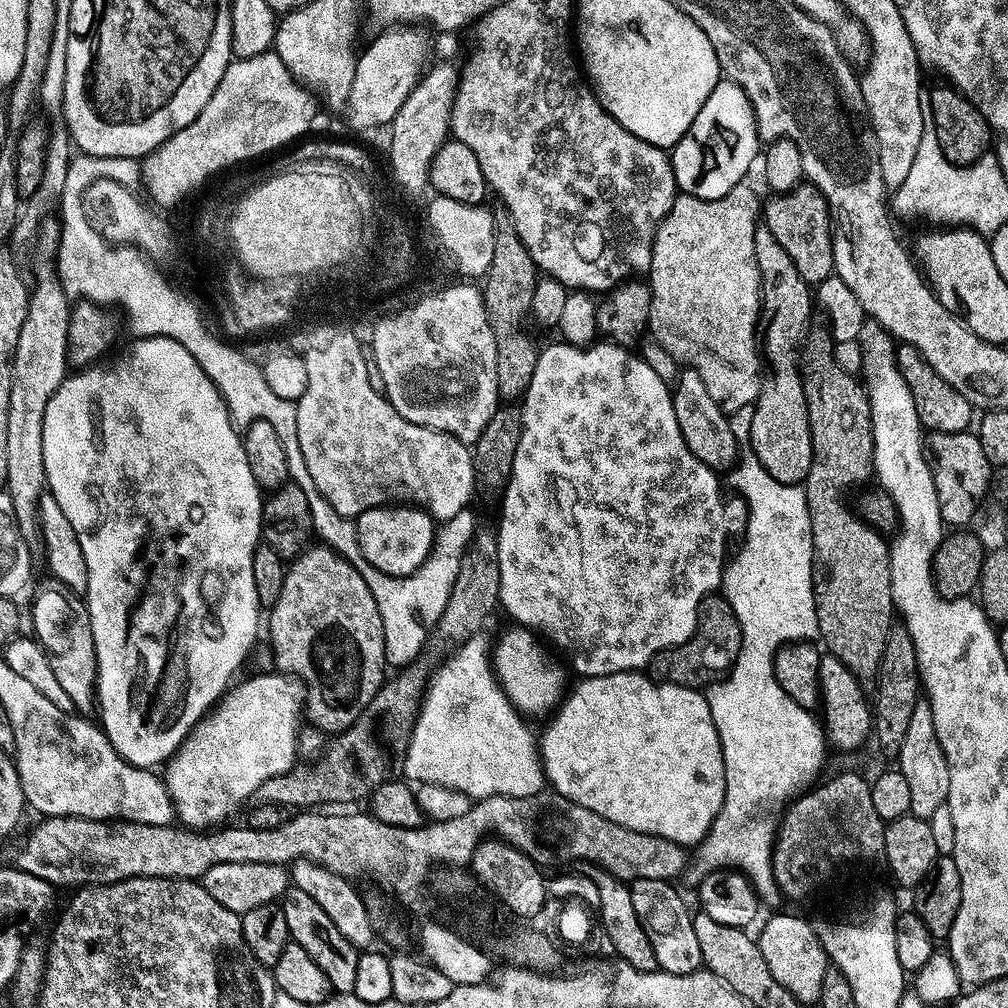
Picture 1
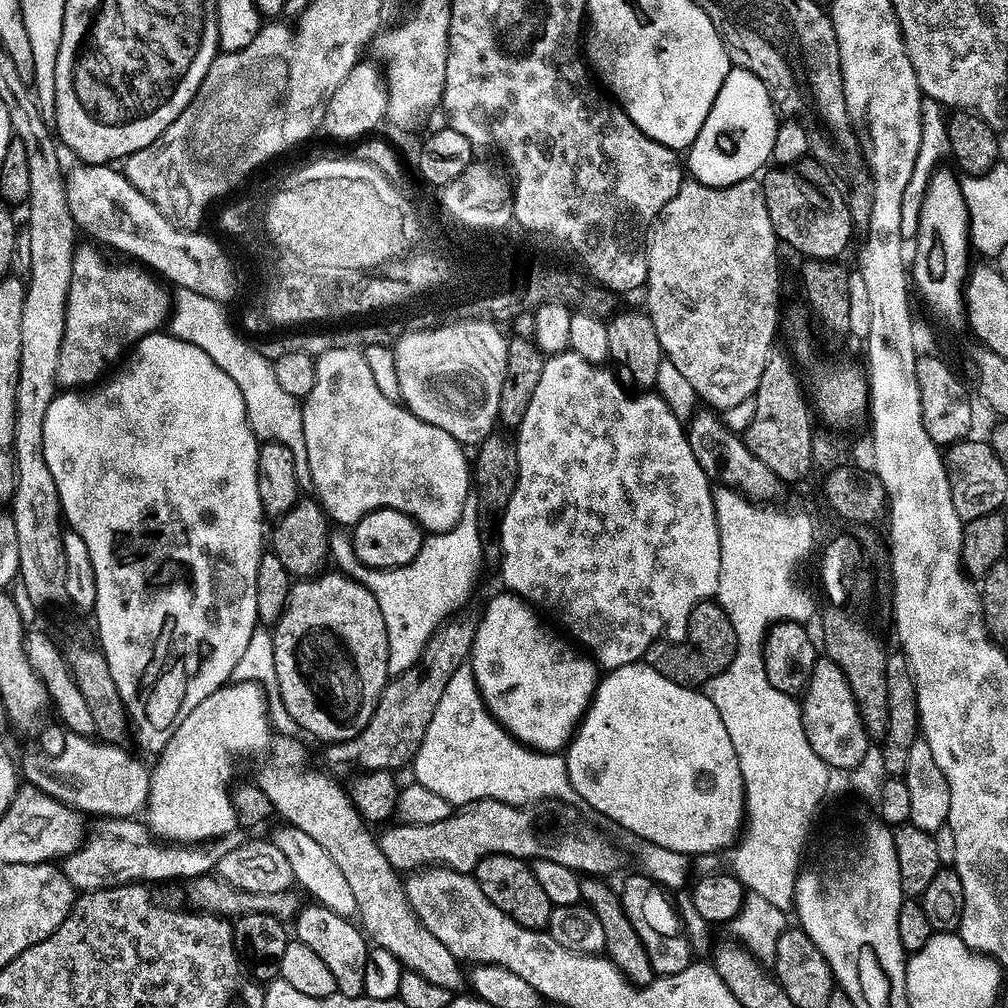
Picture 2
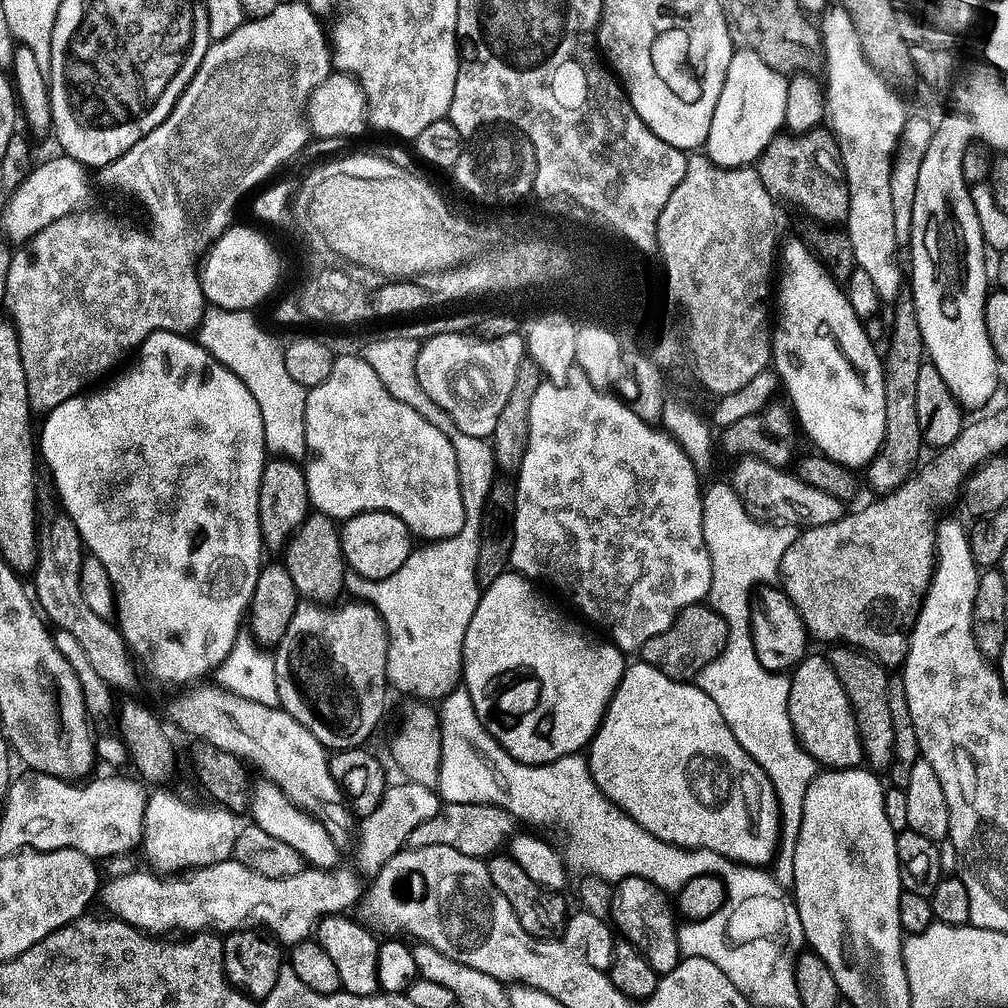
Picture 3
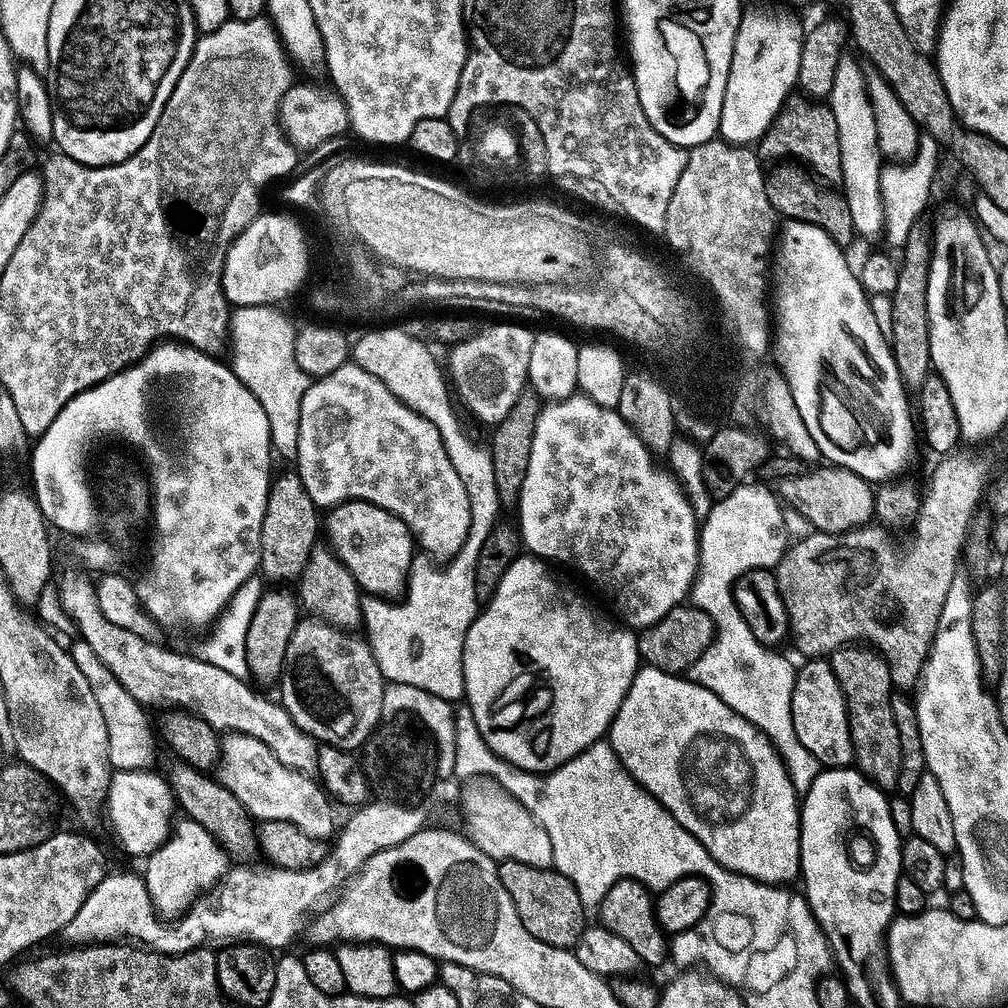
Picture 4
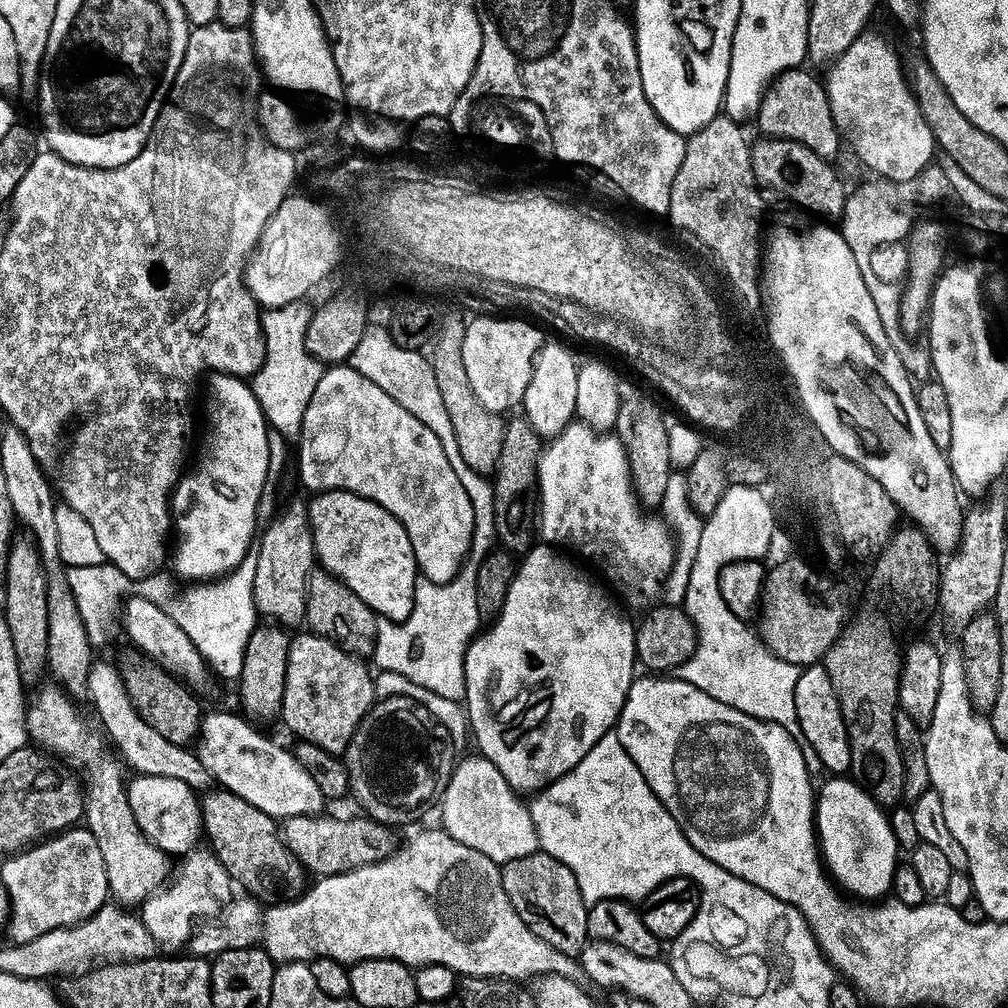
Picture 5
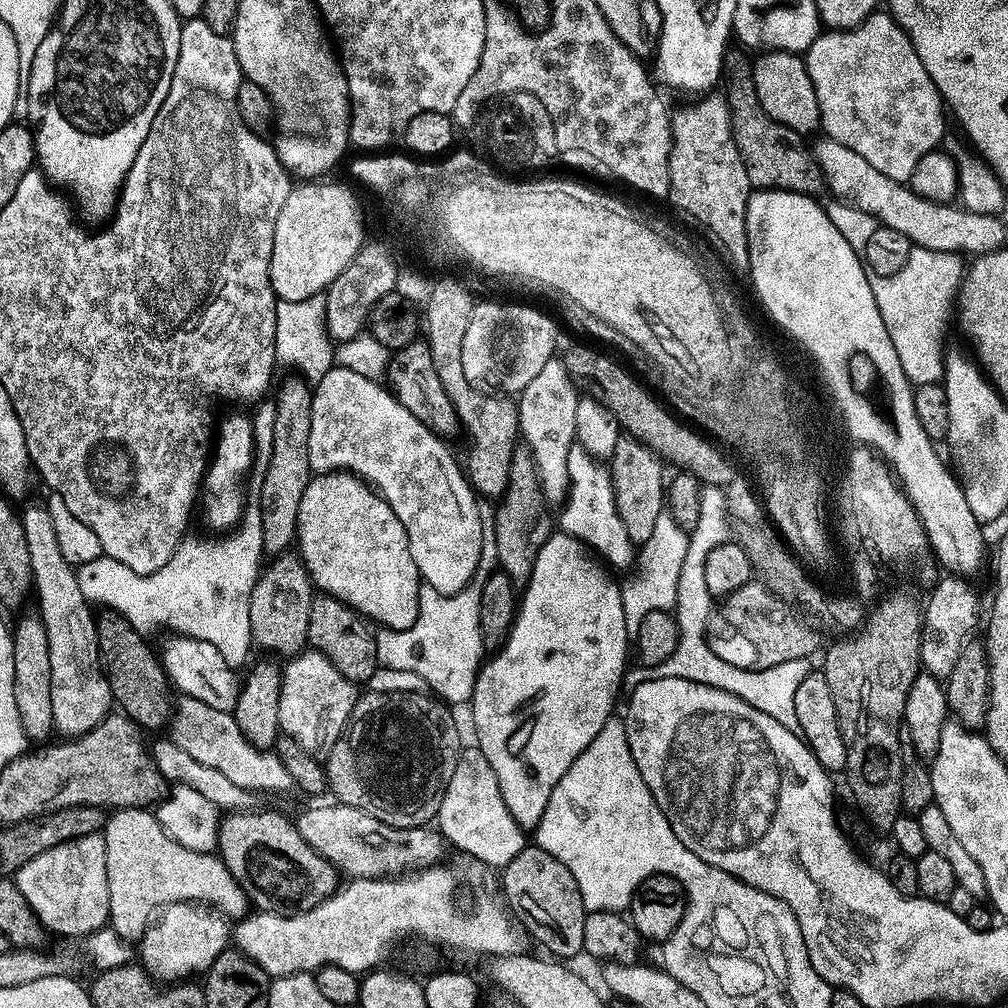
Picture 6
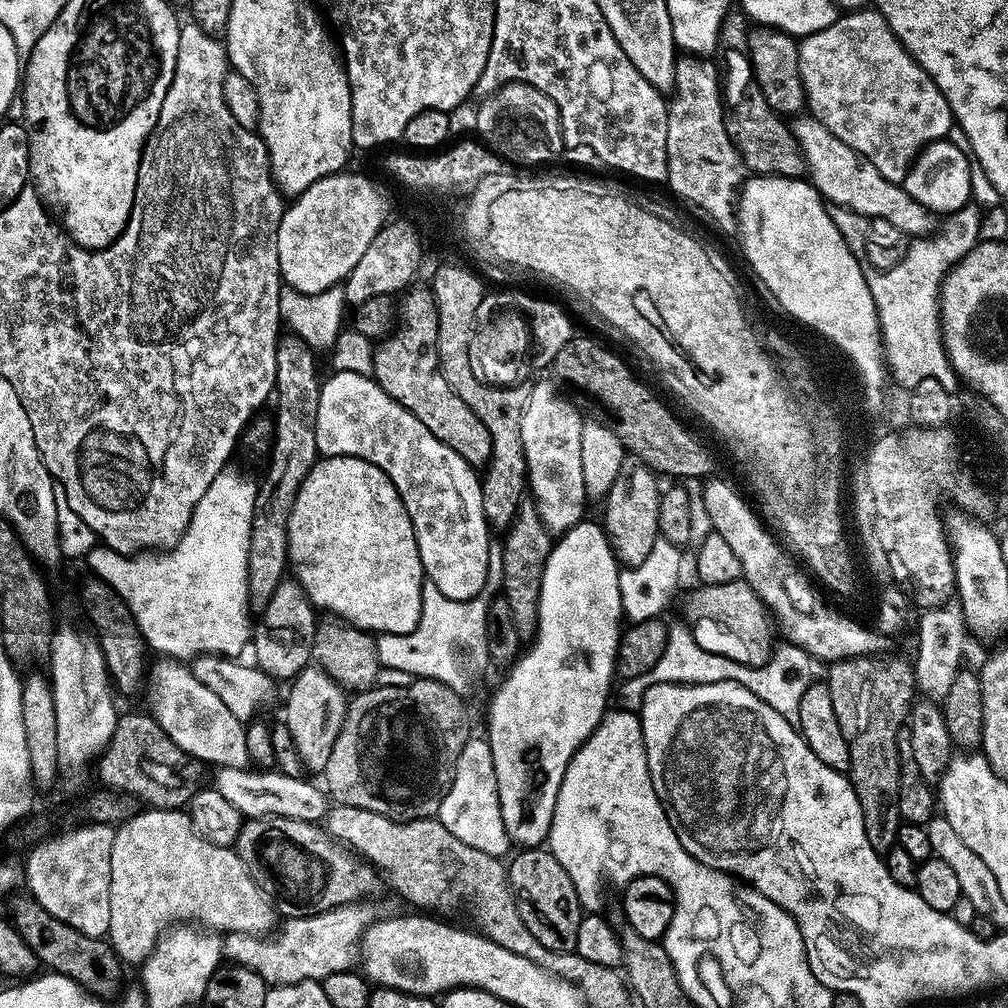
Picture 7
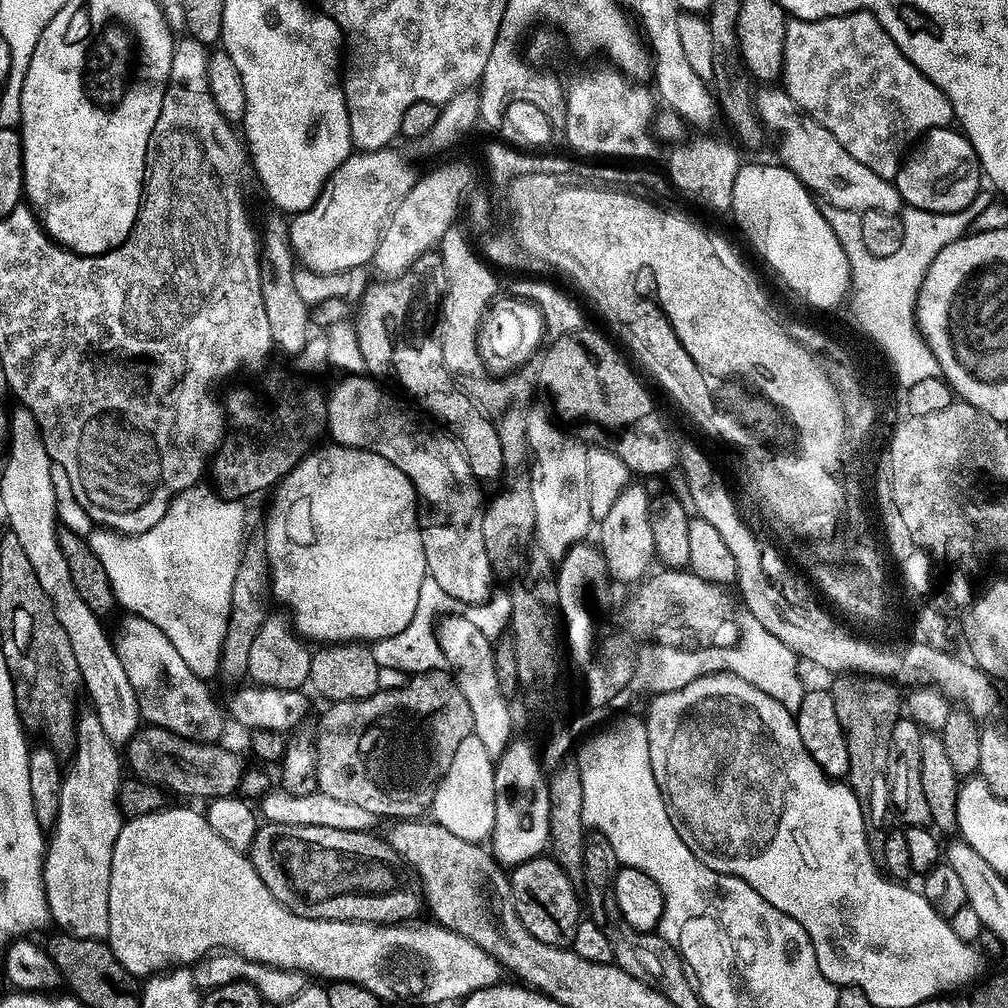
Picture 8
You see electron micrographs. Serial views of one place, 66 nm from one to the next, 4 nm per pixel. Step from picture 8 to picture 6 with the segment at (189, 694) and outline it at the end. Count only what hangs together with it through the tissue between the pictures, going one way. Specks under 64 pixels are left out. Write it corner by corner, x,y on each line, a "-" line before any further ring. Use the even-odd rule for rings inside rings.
185,697
181,700
173,717
170,738
182,751
190,754
196,762
220,770
232,783
255,794
288,792
295,789
293,776
282,764
280,756
275,751
259,751
248,742
233,713
214,710
196,698

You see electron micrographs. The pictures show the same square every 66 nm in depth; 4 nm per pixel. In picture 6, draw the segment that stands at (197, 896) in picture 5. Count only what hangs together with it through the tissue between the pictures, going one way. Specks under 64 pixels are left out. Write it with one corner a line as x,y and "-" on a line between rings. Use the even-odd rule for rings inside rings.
184,901
182,903
168,905
161,911
157,920
149,925
140,942
140,946
142,946
142,952
140,948
140,962
151,973
153,979
158,982
164,984
184,982
196,978
198,974
200,976
205,975
221,954
229,949
231,942
232,924
229,917
216,909
208,909
205,905

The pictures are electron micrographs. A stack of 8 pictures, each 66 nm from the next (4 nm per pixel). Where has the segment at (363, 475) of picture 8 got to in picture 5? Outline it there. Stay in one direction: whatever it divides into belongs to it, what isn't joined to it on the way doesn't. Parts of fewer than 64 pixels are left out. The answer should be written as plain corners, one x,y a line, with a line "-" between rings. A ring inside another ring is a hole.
322,492
311,501
308,510
308,520
312,523
312,533
316,543
316,558
323,571
342,581
377,617
393,624
403,624
414,614
416,605
416,586
418,583
418,569
414,546
410,542
410,534
382,506
373,500
356,496
352,492

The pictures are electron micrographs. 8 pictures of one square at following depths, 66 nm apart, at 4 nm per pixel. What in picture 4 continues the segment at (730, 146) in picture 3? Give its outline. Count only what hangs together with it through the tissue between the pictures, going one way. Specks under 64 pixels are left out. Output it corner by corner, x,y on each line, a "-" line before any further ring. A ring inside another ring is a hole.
756,8
741,15
720,123
720,136
729,144
756,146
768,133
776,115
795,93
792,91
797,91
805,35
806,28
788,12

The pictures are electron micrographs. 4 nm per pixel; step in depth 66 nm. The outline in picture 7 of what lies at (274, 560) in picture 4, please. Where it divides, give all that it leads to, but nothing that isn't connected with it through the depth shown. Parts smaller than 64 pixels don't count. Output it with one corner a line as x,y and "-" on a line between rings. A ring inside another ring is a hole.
288,578
283,581
274,592
273,597
270,598
269,604
264,609
262,615
259,617
260,625
258,623
254,628
254,648
256,646
256,660
254,660
255,667
265,672
277,682
291,682
296,677
301,676
310,665
313,663
312,655
314,654
314,638
316,637
316,630
318,627
317,609
313,608
311,600
304,592
303,586
296,583
295,579

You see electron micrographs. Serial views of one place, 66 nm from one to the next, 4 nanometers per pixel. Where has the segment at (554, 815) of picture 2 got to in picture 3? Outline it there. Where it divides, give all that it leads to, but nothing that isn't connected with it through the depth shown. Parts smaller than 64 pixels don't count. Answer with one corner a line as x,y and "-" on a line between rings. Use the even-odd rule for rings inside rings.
480,802
445,807
436,820
419,826
406,835
401,852
414,852
428,846
444,847
461,853
465,859
485,863
490,858
509,855
509,846
514,842
540,843
559,853
565,851
565,838
554,825
518,818
517,815
510,814
510,810
503,808
501,804

